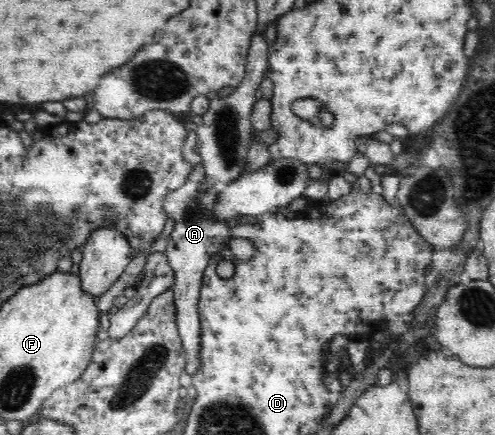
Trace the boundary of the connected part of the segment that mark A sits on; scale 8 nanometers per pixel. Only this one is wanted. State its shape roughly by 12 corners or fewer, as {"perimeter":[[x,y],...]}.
{"perimeter":[[193,163],[164,197],[185,372],[200,367],[200,290],[233,224],[215,221],[220,188]]}

